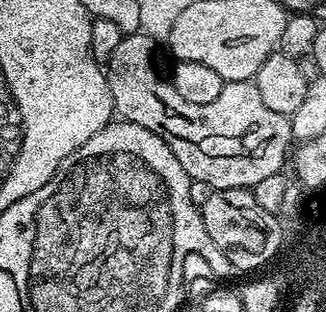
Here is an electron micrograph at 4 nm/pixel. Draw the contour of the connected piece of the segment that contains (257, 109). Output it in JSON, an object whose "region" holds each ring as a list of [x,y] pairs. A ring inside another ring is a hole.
{"region":[[[129,32],[121,35],[118,46],[114,50],[114,54],[110,54],[110,58],[106,62],[106,75],[108,77],[108,85],[110,86],[110,94],[112,95],[112,106],[115,115],[121,120],[129,120],[132,124],[142,126],[146,130],[150,130],[154,134],[158,134],[158,138],[162,138],[162,142],[166,142],[166,146],[170,146],[170,150],[174,150],[174,158],[178,158],[178,162],[182,162],[182,170],[186,170],[186,174],[198,182],[208,182],[214,189],[217,188],[246,188],[251,190],[258,182],[262,182],[262,178],[270,178],[270,174],[281,171],[290,156],[290,149],[293,147],[292,138],[292,121],[282,114],[274,114],[274,110],[270,110],[270,106],[266,106],[266,102],[262,102],[262,96],[258,94],[255,83],[252,80],[230,80],[227,81],[222,90],[222,94],[218,94],[218,98],[214,98],[214,102],[206,102],[206,106],[198,106],[195,102],[186,102],[186,98],[182,98],[182,94],[178,94],[178,90],[174,90],[171,79],[160,77],[160,72],[156,69],[156,48],[157,41],[150,39],[142,32]]]}

